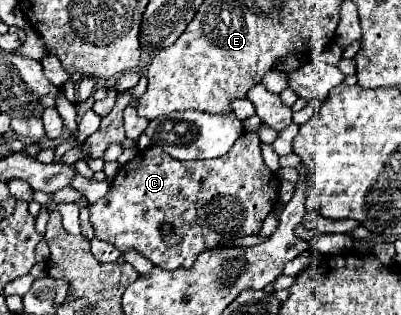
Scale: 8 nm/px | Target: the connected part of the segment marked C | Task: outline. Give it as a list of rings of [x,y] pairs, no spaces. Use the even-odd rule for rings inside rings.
[[[255,132],[243,134],[237,144],[219,158],[197,160],[197,162],[177,162],[161,150],[161,146],[151,146],[143,150],[137,158],[121,166],[119,174],[111,182],[109,192],[89,206],[91,226],[95,238],[113,244],[117,250],[137,250],[155,266],[163,270],[191,268],[201,250],[211,250],[223,246],[227,240],[257,236],[265,216],[275,208],[279,200],[279,178],[271,172],[261,156],[261,140]],[[169,224],[169,234],[163,234],[163,226]]]

